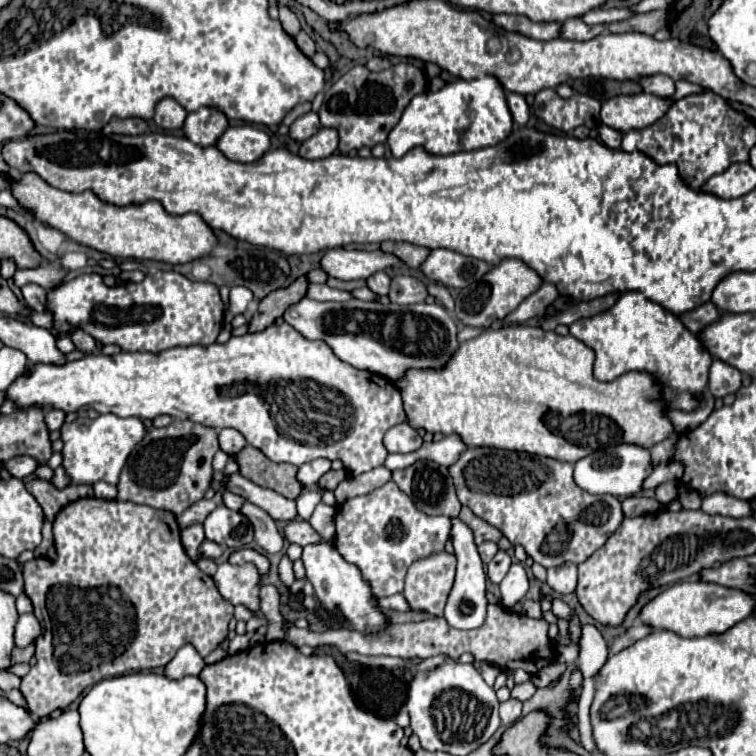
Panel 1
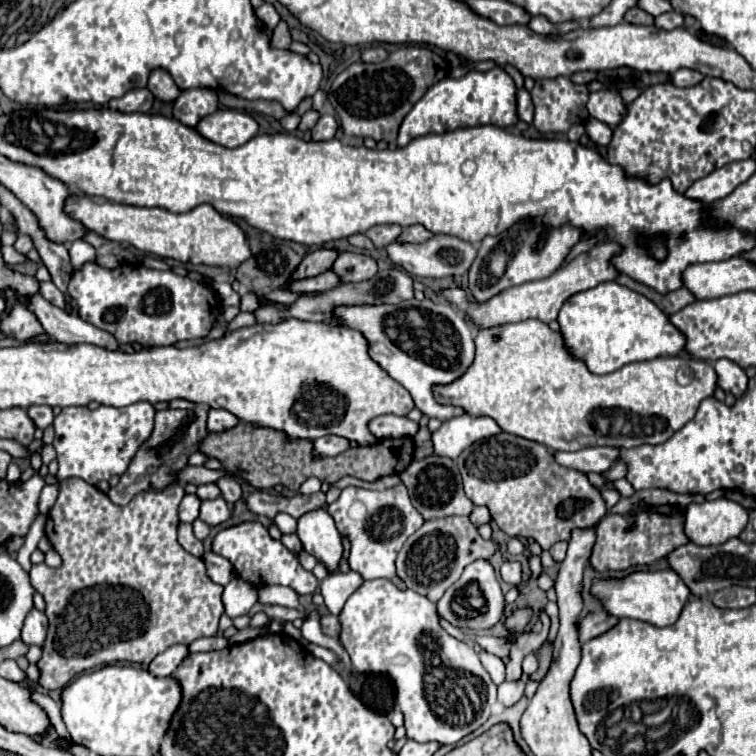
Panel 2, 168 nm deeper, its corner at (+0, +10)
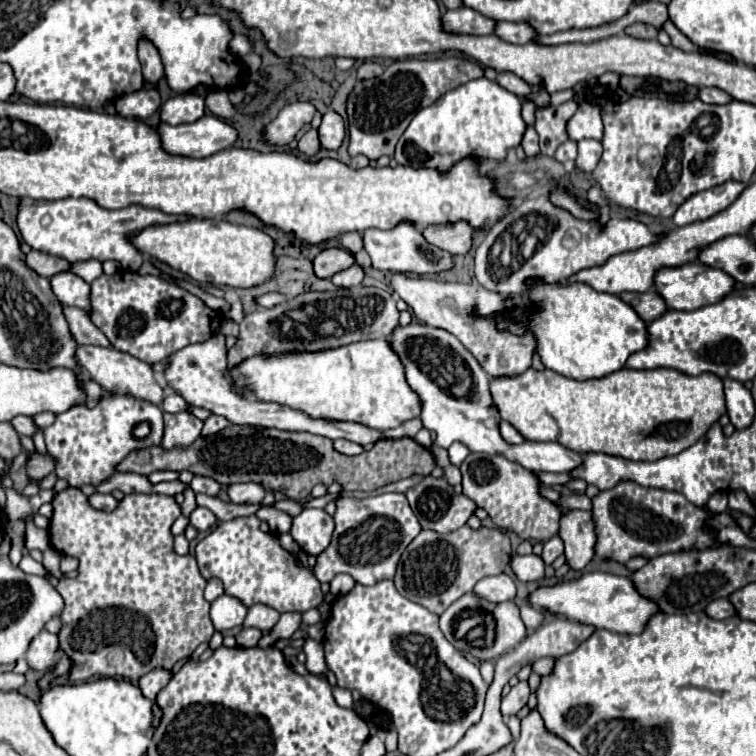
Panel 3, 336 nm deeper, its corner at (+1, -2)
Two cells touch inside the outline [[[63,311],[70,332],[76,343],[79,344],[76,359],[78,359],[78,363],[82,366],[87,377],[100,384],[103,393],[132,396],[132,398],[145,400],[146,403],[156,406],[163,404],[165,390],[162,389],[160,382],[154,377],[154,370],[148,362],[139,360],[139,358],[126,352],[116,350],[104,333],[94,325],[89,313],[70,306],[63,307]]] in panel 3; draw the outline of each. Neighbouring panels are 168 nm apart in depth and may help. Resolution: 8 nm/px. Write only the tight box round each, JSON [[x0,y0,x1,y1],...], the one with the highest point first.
[[63,306,113,347],[76,346,165,406]]

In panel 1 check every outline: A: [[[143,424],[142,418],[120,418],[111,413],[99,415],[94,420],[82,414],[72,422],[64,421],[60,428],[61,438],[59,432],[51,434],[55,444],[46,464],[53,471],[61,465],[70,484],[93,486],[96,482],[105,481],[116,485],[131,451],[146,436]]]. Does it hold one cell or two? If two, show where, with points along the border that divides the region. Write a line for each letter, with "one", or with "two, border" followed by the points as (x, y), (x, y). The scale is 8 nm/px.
A: two, border (61, 438), (60, 453), (62, 461), (60, 464)

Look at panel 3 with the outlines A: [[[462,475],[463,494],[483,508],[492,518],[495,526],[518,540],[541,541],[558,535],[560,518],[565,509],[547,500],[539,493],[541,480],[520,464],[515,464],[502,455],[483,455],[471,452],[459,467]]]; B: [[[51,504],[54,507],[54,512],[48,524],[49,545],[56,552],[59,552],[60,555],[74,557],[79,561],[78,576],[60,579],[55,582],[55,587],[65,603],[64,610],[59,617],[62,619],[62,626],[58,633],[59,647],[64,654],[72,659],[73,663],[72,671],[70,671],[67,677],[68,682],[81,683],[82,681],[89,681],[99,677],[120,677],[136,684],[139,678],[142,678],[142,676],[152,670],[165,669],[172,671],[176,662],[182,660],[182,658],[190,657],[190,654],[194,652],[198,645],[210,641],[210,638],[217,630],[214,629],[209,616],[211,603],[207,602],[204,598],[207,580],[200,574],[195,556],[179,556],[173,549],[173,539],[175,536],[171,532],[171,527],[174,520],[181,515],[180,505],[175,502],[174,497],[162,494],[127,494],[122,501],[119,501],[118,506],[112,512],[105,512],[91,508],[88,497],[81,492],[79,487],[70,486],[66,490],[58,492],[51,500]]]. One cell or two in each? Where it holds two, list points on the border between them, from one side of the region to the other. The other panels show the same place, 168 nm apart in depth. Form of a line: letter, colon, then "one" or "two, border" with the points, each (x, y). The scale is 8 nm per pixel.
A: one
B: one

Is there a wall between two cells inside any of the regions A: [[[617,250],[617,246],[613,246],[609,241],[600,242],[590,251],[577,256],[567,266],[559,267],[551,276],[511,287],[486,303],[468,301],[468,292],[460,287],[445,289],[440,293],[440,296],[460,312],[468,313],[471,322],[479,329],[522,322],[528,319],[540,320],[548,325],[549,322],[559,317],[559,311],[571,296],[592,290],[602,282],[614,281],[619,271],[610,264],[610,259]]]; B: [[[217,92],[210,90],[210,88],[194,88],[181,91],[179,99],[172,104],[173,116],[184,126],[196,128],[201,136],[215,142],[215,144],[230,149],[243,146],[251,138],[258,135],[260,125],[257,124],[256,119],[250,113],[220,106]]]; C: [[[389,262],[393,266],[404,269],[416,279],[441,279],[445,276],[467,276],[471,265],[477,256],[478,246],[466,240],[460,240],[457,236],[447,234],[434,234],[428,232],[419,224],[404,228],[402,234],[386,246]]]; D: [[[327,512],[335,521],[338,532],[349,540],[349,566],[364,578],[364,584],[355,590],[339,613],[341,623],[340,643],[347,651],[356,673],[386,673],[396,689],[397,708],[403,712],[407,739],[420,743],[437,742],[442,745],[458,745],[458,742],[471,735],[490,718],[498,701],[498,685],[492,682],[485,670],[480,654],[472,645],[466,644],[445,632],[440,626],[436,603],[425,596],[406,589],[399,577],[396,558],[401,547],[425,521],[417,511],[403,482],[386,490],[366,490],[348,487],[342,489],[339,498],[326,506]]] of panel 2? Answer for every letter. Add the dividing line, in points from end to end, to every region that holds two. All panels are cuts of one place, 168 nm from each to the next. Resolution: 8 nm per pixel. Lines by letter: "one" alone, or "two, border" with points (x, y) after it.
A: one
B: two, border (221, 106), (206, 115), (196, 127)
C: two, border (432, 235), (420, 243), (399, 243), (396, 241)
D: two, border (364, 581), (366, 579), (383, 578), (388, 579), (400, 589), (406, 589)

